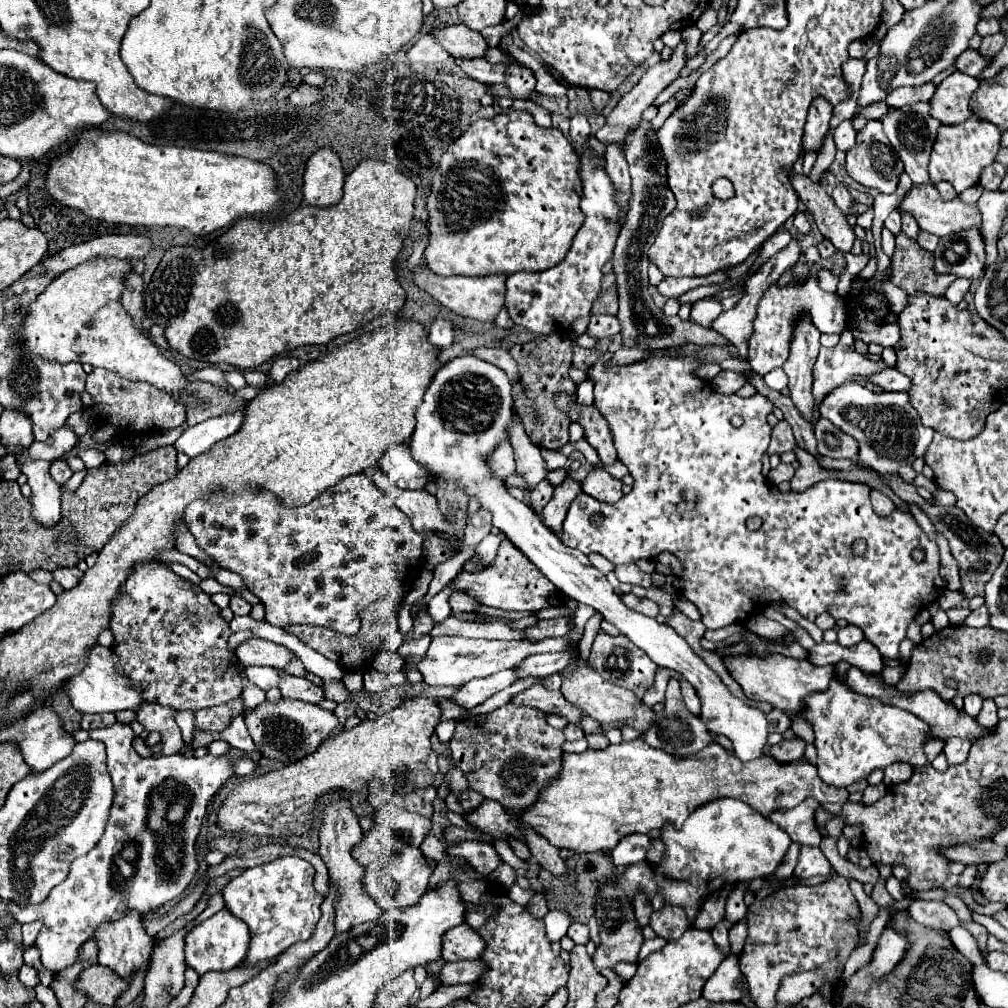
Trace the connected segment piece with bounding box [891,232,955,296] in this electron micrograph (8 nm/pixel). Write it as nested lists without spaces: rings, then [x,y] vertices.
[[[901,232],[897,234],[897,246],[891,260],[891,280],[909,296],[913,296],[913,292],[943,296],[955,276],[937,276],[933,272],[933,254]]]

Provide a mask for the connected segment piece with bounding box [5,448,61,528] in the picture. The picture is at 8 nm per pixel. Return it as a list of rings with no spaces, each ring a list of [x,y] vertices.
[[[5,448],[5,450],[9,454],[13,452],[17,460],[23,458],[21,472],[27,476],[27,482],[33,490],[31,494],[33,518],[39,524],[51,528],[61,518],[61,492],[59,492],[59,484],[53,482],[49,474],[49,462],[27,458],[27,448],[13,448],[13,450]]]

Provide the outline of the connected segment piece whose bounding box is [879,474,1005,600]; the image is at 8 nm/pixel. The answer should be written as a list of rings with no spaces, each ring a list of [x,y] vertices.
[[[879,474],[881,480],[905,502],[913,502],[913,504],[919,504],[925,514],[931,518],[933,526],[945,534],[945,538],[949,540],[949,546],[951,546],[951,552],[955,556],[955,560],[961,564],[961,582],[963,582],[963,596],[967,600],[971,600],[973,596],[983,596],[983,586],[991,580],[993,572],[997,570],[997,564],[1001,564],[1001,556],[1005,552],[1005,548],[1001,546],[999,538],[995,534],[989,534],[981,528],[977,528],[975,524],[971,524],[967,520],[967,516],[957,508],[957,506],[937,506],[937,504],[931,504],[927,500],[923,500],[919,494],[917,494],[917,488],[911,486],[911,484],[905,484],[899,476],[895,474]]]

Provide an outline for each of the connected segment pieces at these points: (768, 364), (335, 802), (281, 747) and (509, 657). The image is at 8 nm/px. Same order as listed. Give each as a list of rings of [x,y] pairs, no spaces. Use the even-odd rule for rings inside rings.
[[[815,276],[807,280],[795,280],[787,286],[779,287],[775,282],[769,287],[769,292],[757,304],[757,316],[753,320],[753,334],[749,338],[749,364],[757,374],[767,374],[773,368],[785,364],[789,356],[789,346],[793,338],[793,326],[797,320],[809,316],[811,324],[819,328],[823,334],[841,334],[847,328],[847,312],[845,298],[839,294],[831,294],[819,288]]]
[[[331,794],[325,810],[323,810],[323,820],[321,820],[321,828],[319,828],[319,856],[323,858],[323,862],[329,868],[329,880],[333,880],[335,888],[337,888],[337,902],[335,902],[335,928],[337,932],[347,932],[349,928],[363,924],[363,922],[371,922],[377,920],[377,916],[381,916],[381,908],[377,908],[377,904],[373,902],[373,898],[365,892],[363,888],[363,876],[365,876],[365,868],[351,856],[351,848],[357,846],[363,838],[363,830],[359,826],[357,814],[351,810],[351,804],[345,796],[341,794]]]
[[[281,698],[279,702],[271,702],[271,700],[261,702],[249,714],[245,714],[245,724],[249,728],[251,738],[255,740],[257,750],[265,758],[275,758],[281,762],[297,762],[307,754],[315,752],[315,748],[337,726],[337,716],[329,710],[323,710],[303,700]]]
[[[578,604],[574,613],[575,630],[569,632],[565,638],[557,640],[541,640],[537,644],[529,644],[527,640],[473,640],[463,636],[437,636],[431,640],[425,658],[417,664],[417,670],[423,674],[425,684],[429,686],[463,686],[473,678],[483,678],[499,670],[513,668],[529,654],[541,654],[541,652],[559,652],[567,650],[569,646],[579,644],[584,633],[586,622],[593,616],[595,609],[589,605]]]

